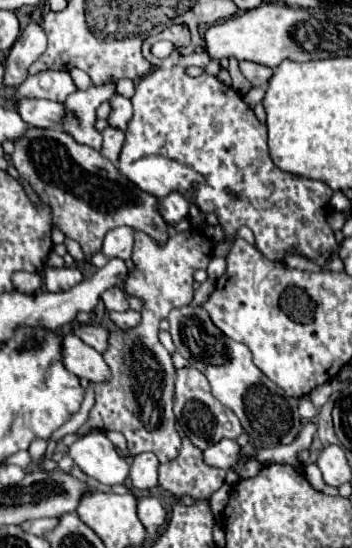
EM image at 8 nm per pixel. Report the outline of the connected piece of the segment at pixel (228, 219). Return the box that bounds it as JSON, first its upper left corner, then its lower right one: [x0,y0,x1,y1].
[119,51,335,261]

